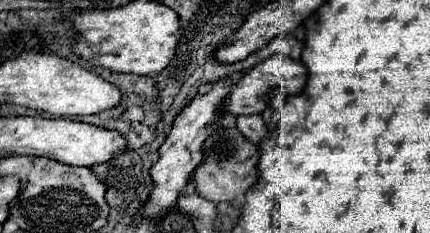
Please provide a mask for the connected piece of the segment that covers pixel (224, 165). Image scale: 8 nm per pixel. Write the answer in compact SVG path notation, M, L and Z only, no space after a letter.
M217 130L205 142L205 160L195 170L197 180L197 194L211 202L233 202L235 196L245 194L251 190L257 180L257 162L259 162L259 148L243 138L239 130Z

